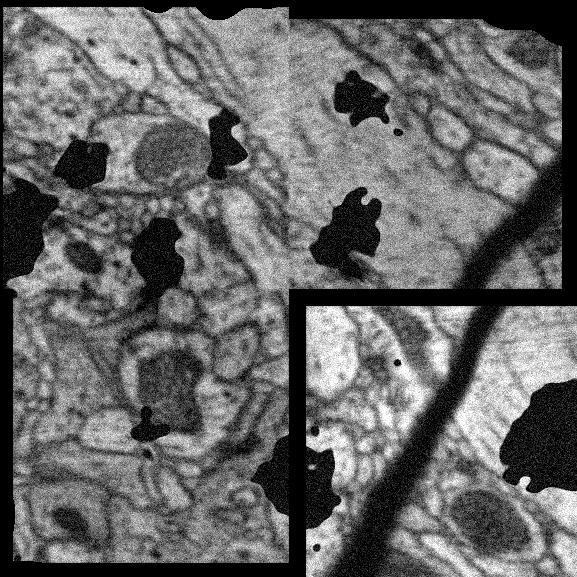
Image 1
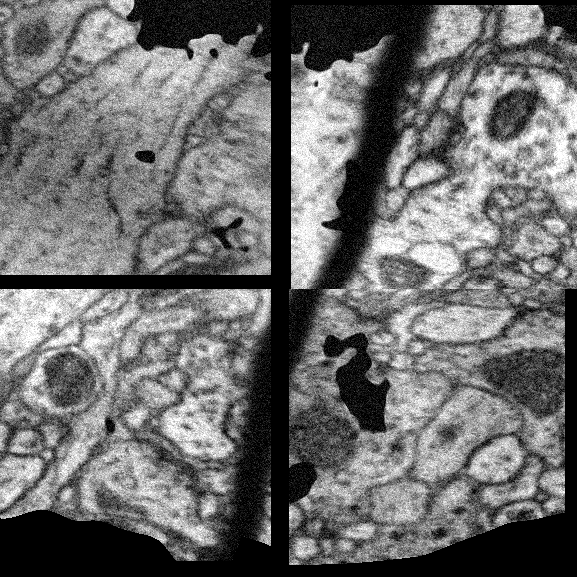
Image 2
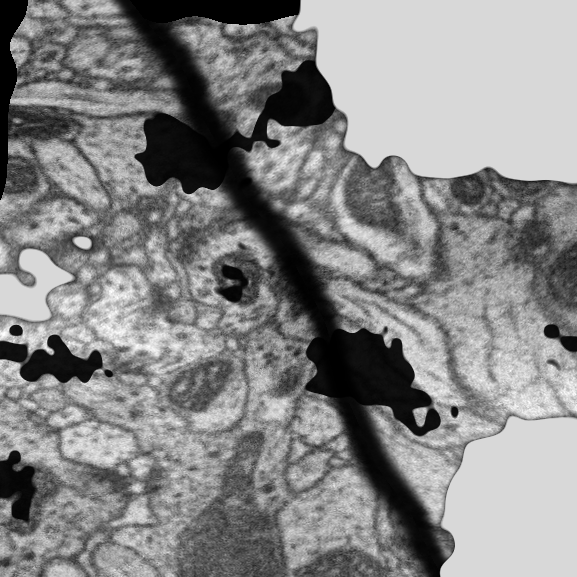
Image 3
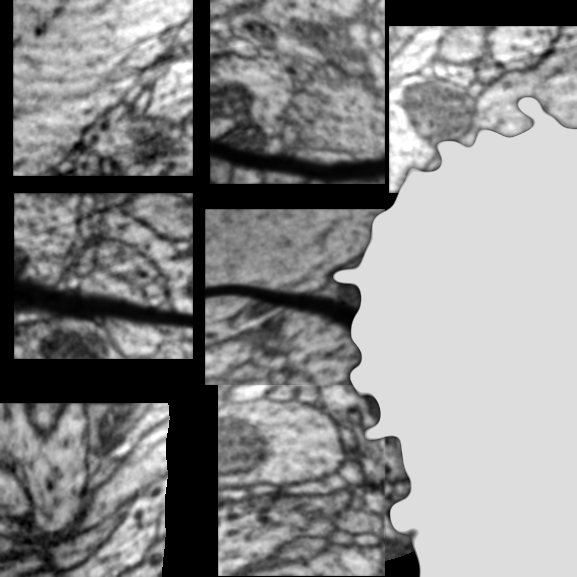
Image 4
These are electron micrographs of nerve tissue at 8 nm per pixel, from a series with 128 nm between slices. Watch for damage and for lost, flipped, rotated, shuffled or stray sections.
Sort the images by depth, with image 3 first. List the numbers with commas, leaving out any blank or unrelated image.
3, 2, 1, 4

